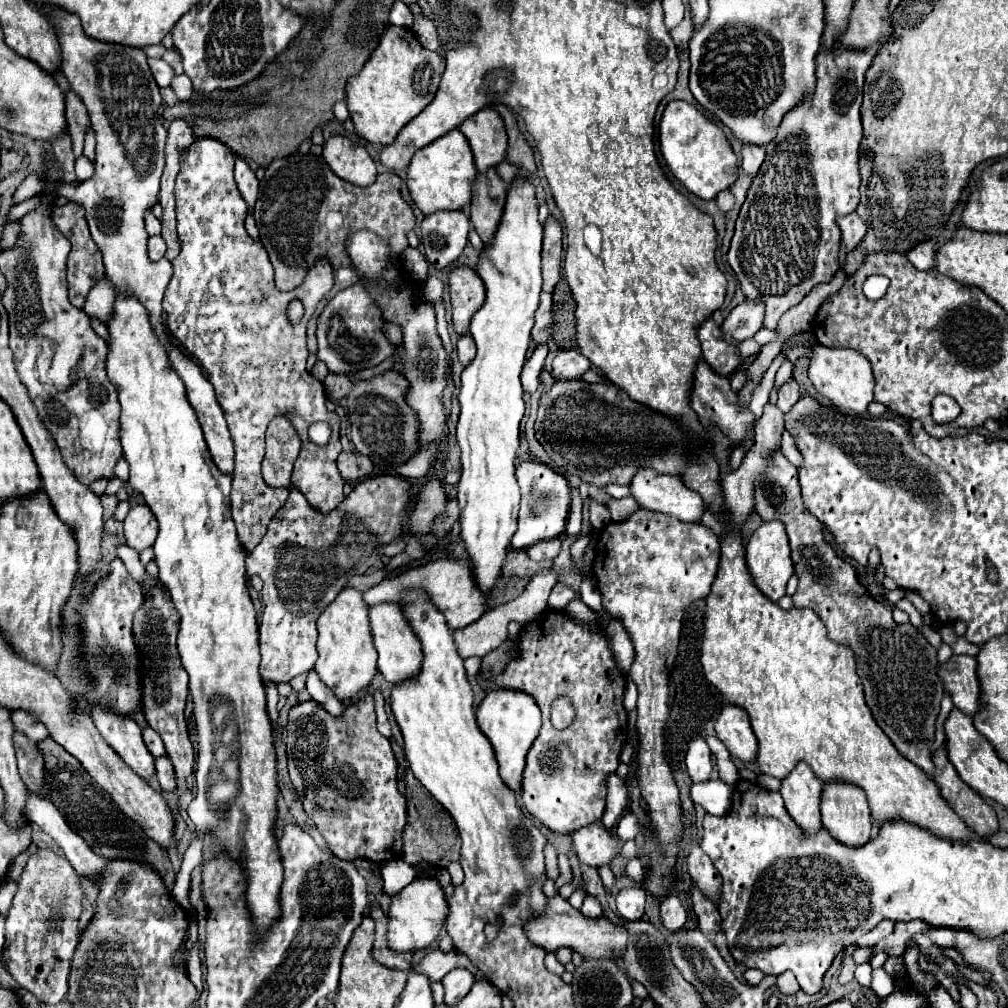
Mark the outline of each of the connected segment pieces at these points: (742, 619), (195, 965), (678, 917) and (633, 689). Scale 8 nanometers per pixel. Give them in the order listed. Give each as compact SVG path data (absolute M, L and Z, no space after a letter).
M727 528L721 534L719 570L711 584L711 592L705 598L701 666L709 682L731 704L747 710L751 728L759 740L759 774L783 778L795 768L797 762L805 760L823 782L843 780L861 786L869 798L869 808L877 824L901 818L939 836L953 836L955 840L971 836L969 828L965 828L965 824L953 816L949 804L937 796L937 788L933 788L931 778L915 764L909 764L909 760L905 760L897 748L889 744L885 732L877 728L863 700L863 686L861 678L857 676L853 650L829 640L825 626L813 610L783 610L777 602L771 602L761 590L755 588L745 560L741 532L733 528Z
M196 942L189 952L189 962L187 965L187 972L191 982L197 988L199 995L203 992L203 978L202 978L202 962L201 962L202 950L199 948Z
M669 896L661 906L659 906L659 912L661 912L661 918L663 918L663 924L667 930L679 930L683 928L685 920L687 920L687 912L681 904L681 900L677 896Z
M627 677L627 686L623 698L623 706L627 711L636 709L638 691L635 683Z

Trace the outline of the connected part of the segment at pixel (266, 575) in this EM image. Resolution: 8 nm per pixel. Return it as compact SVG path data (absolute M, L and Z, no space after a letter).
M389 474L373 476L373 478L367 478L367 480L359 482L359 484L355 486L355 490L353 490L331 514L321 514L321 512L317 512L315 508L311 508L311 506L307 504L307 500L301 498L301 492L297 492L297 490L293 490L293 492L289 494L289 500L285 502L285 506L283 506L283 508L279 510L279 514L275 514L275 518L271 520L269 530L267 530L267 534L263 536L261 544L259 544L253 552L247 554L247 574L257 574L257 576L263 580L261 600L263 600L265 610L263 610L263 618L261 618L261 626L259 626L259 634L261 634L259 644L261 644L261 680L263 680L265 686L267 686L269 682L275 682L275 684L289 682L289 680L295 678L297 674L303 674L303 672L307 672L307 670L313 668L313 664L315 664L315 660L317 660L315 642L317 642L317 620L319 620L321 612L337 598L337 594L343 590L345 582L347 582L351 576L363 574L363 572L367 570L367 566L371 566L371 562L373 562L373 560L377 558L377 554L379 554L381 544L387 544L387 542L391 542L393 538L397 538L397 536L403 534L405 510L407 510L407 504L411 506L411 502L413 502L413 498L409 496L409 484L407 484L407 480L403 480L401 476L389 476Z

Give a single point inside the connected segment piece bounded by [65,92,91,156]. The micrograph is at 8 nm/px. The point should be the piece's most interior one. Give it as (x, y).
(78, 121)

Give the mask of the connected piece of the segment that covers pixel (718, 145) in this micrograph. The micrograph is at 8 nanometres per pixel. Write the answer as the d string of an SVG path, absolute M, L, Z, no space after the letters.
M671 100L667 104L659 126L659 148L675 178L691 194L703 200L713 200L721 190L729 188L737 180L737 156L727 142L725 132L689 102Z

